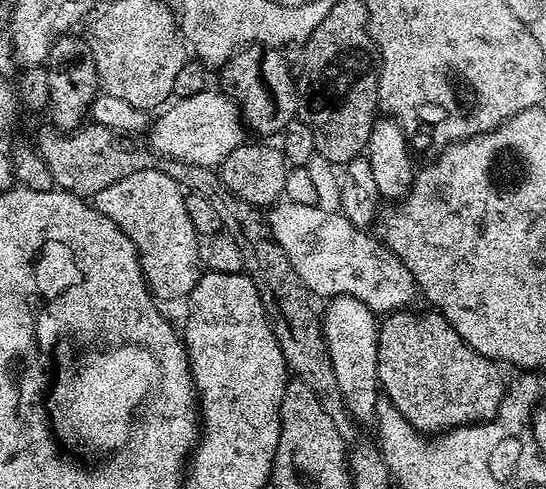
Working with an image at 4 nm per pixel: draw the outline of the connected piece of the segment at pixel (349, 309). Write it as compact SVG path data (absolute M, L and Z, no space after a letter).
M340 295L329 300L322 315L324 344L335 372L336 389L341 393L347 412L358 419L372 420L380 409L379 377L377 375L378 339L377 314L353 296Z

